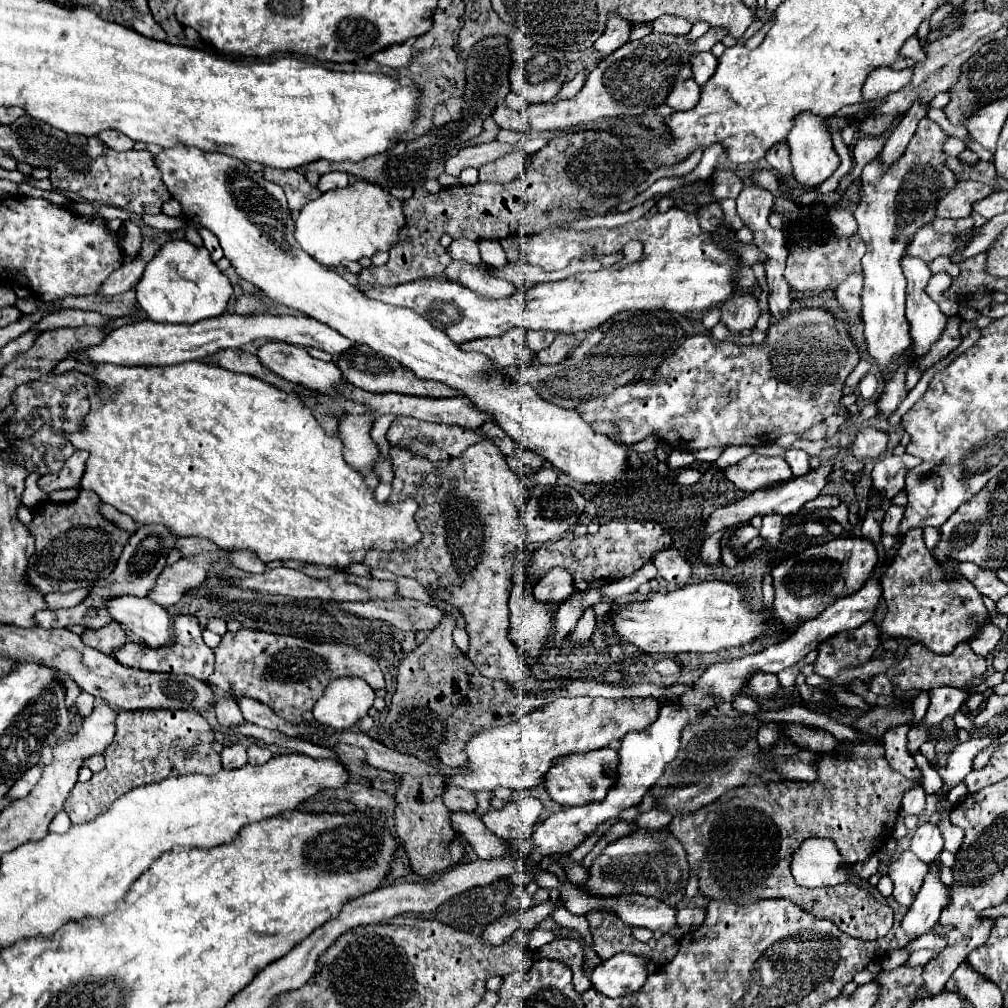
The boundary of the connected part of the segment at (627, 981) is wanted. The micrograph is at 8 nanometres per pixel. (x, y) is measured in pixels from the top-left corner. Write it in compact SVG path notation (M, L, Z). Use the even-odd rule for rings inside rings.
M615 954L613 958L601 962L593 974L591 982L601 994L609 998L619 998L643 988L647 980L647 958L635 954Z

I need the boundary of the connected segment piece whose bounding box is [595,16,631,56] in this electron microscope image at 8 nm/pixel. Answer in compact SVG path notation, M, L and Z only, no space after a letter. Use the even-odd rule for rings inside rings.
M609 18L609 24L607 24L607 30L603 32L603 36L595 42L595 48L603 54L603 56L609 56L613 54L613 50L617 50L619 46L623 46L627 40L629 40L629 30L631 30L631 24L621 20L621 18Z

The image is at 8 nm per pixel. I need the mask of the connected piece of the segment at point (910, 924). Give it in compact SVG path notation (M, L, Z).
M935 858L929 864L927 878L915 902L911 904L909 912L903 918L901 926L905 932L915 932L915 934L931 932L933 924L939 920L939 914L943 912L943 906L947 906L951 896L949 896L949 888L939 878L939 868L941 868L941 860Z

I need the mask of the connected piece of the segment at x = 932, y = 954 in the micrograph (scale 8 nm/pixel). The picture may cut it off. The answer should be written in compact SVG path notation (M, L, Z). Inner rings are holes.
M917 950L911 954L907 966L923 966L927 964L931 958L937 958L937 952L935 950Z

